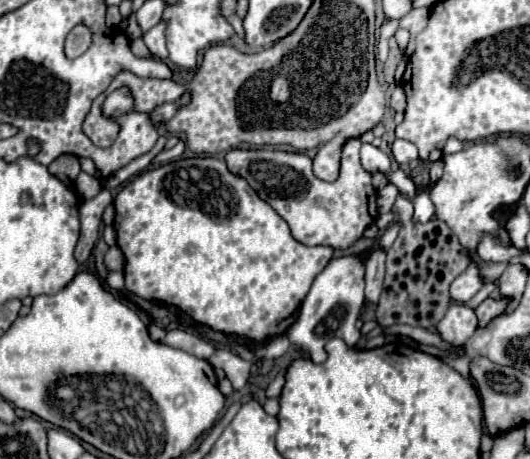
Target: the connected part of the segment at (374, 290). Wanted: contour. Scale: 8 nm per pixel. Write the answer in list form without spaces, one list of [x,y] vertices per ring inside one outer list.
[[[373,249],[365,261],[365,301],[377,305],[381,289],[383,289],[383,273],[385,273],[385,253]]]

